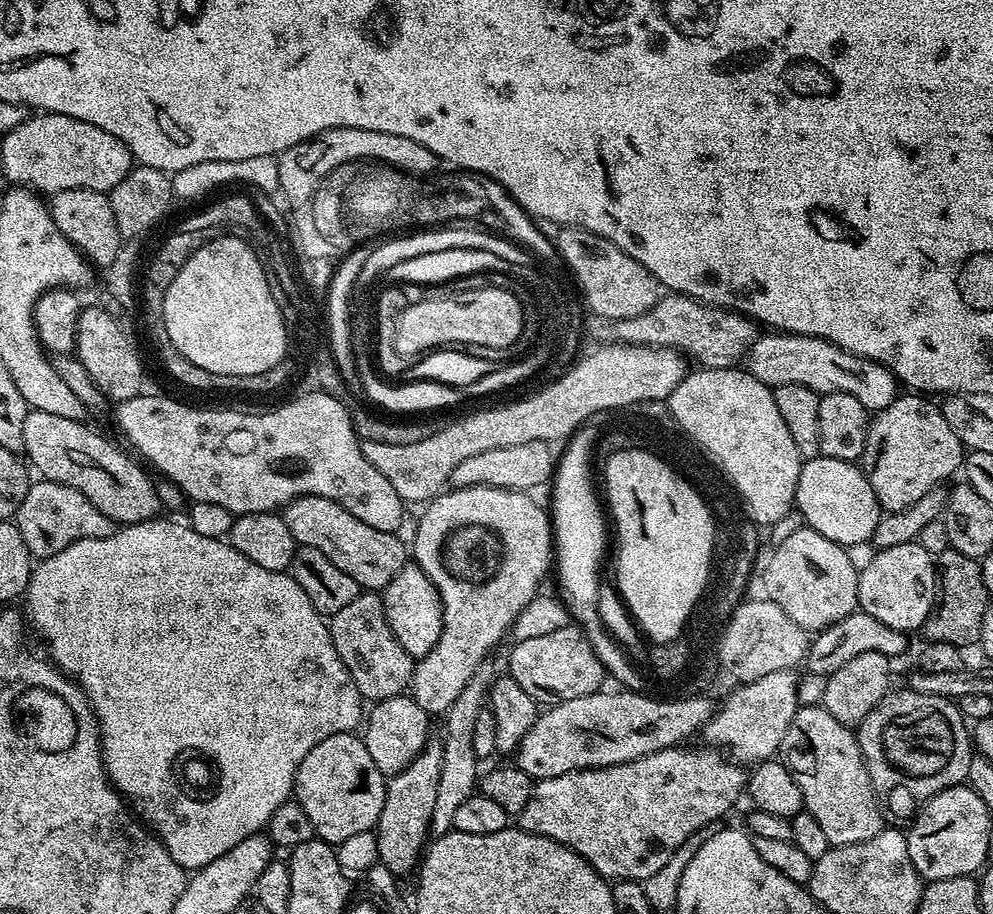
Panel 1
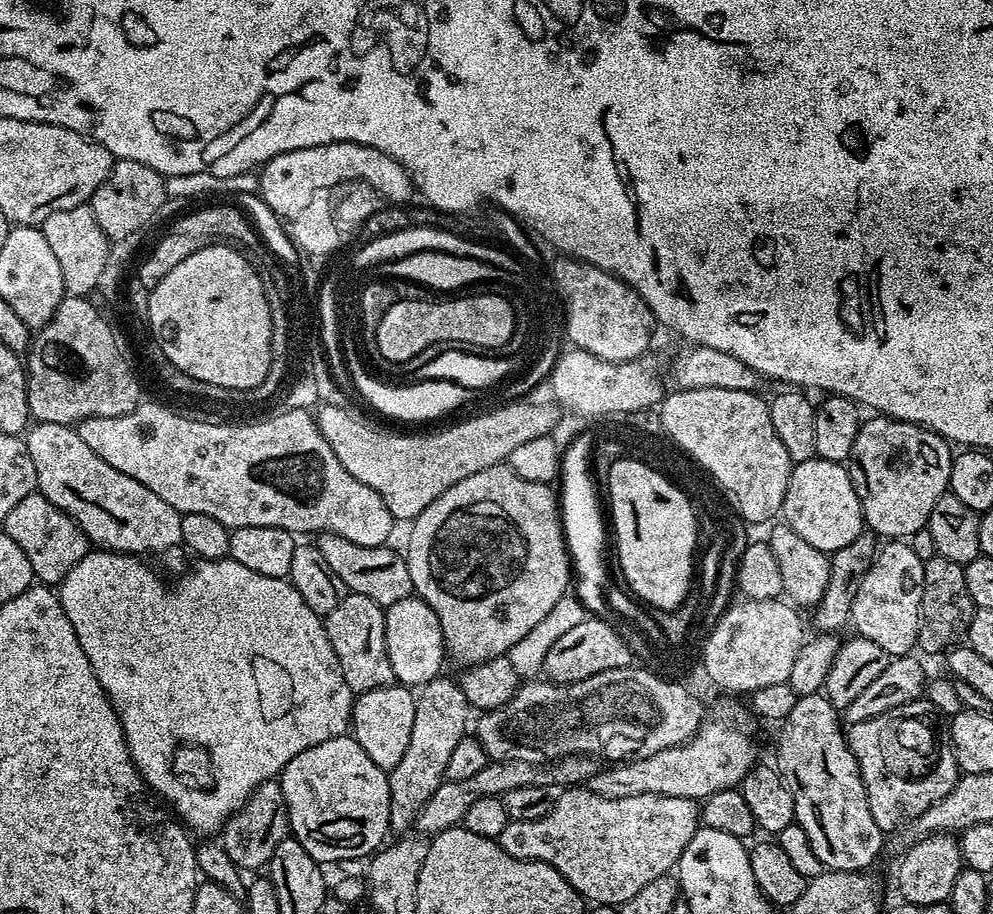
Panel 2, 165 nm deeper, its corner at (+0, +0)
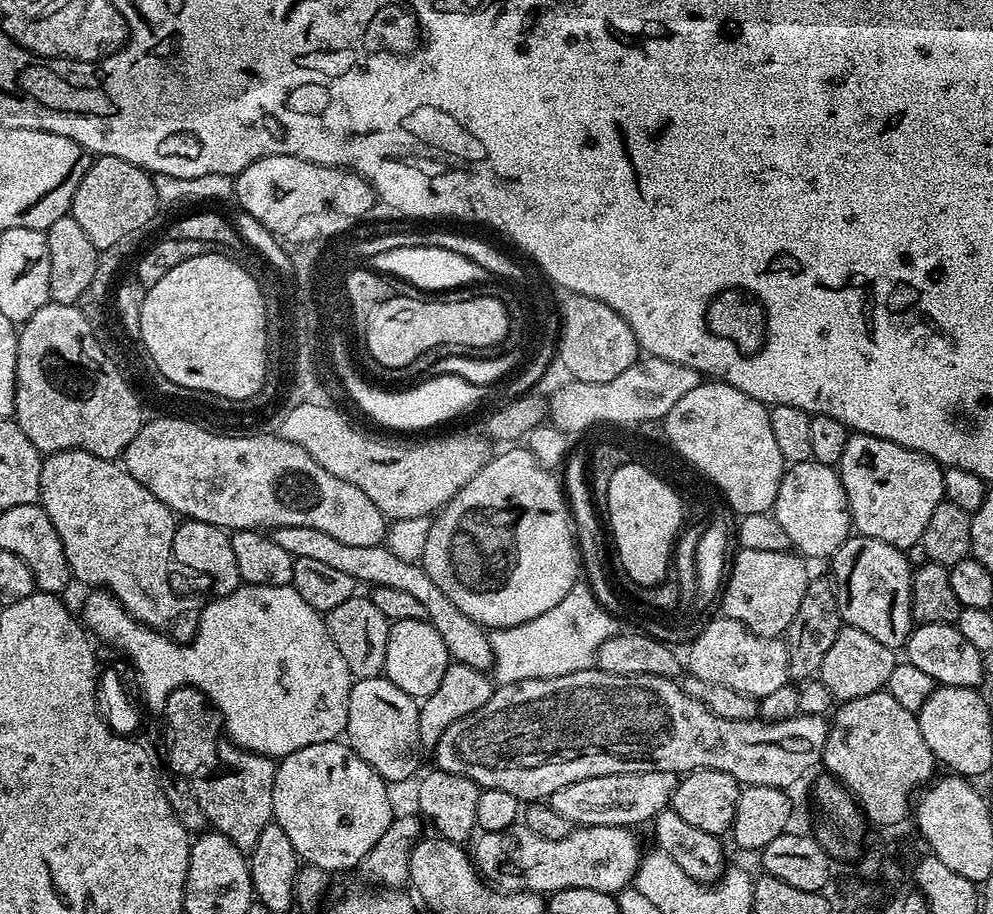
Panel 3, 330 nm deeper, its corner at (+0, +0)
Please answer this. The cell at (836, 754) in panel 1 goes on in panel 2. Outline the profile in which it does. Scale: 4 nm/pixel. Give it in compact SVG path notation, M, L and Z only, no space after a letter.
M820 692L801 696L794 710L790 710L788 717L783 720L781 728L784 729L776 744L774 764L794 798L795 823L806 830L806 838L810 838L810 846L814 846L818 862L822 862L829 872L862 872L871 869L871 864L879 858L884 848L886 833L880 829L878 822L874 822L874 814L870 814L866 786L862 782L858 762L848 748L848 737L838 709Z

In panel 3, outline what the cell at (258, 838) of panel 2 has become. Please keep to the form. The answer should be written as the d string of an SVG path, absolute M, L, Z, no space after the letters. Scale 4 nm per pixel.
M229 740L218 746L220 765L213 774L199 779L194 785L198 806L206 814L209 825L234 842L243 852L257 844L262 830L270 824L273 814L274 778L277 763L269 756L246 751Z

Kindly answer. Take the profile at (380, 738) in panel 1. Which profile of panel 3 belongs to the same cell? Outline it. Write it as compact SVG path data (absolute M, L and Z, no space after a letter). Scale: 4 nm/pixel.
M378 675L353 683L344 736L346 743L354 750L354 754L358 754L358 758L362 758L362 762L371 766L389 785L395 786L421 771L419 721L420 704L410 694L398 690L394 682Z

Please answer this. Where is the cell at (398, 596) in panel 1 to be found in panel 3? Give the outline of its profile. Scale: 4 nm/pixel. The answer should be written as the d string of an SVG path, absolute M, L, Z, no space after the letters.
M397 620L389 627L383 675L394 682L398 690L410 694L413 700L423 701L425 696L434 694L434 690L442 686L442 674L446 674L449 663L442 634L438 634L427 620Z

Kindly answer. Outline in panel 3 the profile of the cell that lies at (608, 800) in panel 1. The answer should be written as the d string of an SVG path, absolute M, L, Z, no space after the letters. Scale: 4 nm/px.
M513 826L506 830L480 832L475 837L476 849L470 855L475 863L476 871L493 889L505 892L539 892L551 894L567 888L585 888L586 890L602 890L617 893L629 887L636 879L636 871L640 865L642 847L636 841L631 827L618 826L576 826L566 838L551 840L534 834L534 830L523 826Z

